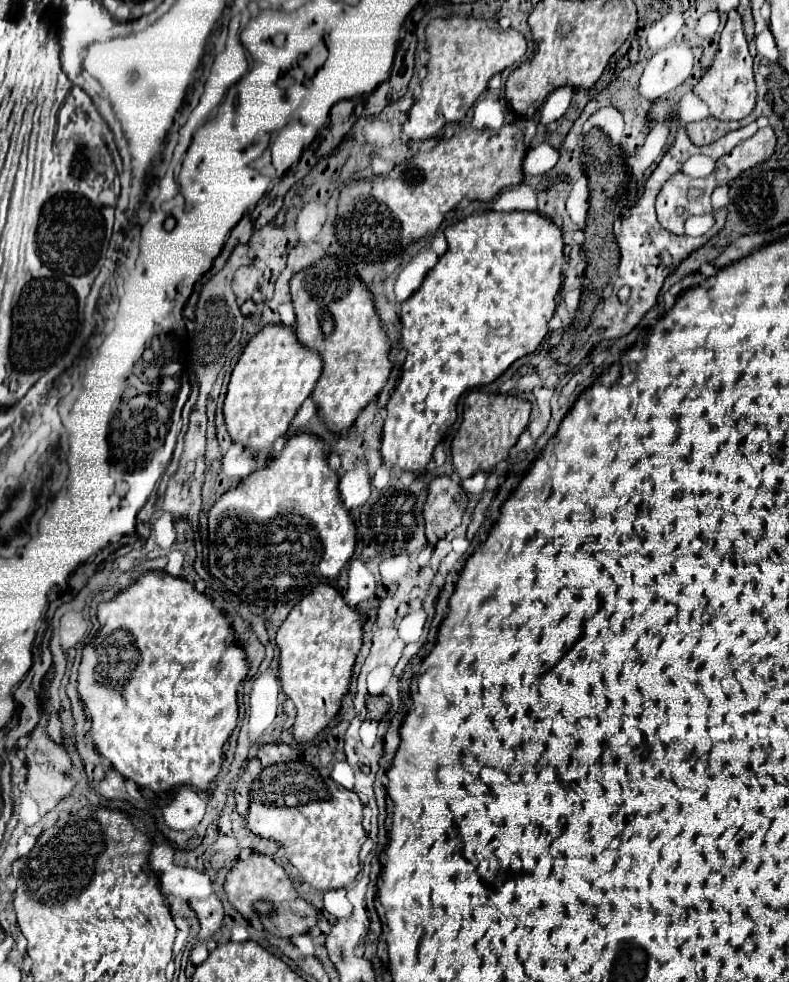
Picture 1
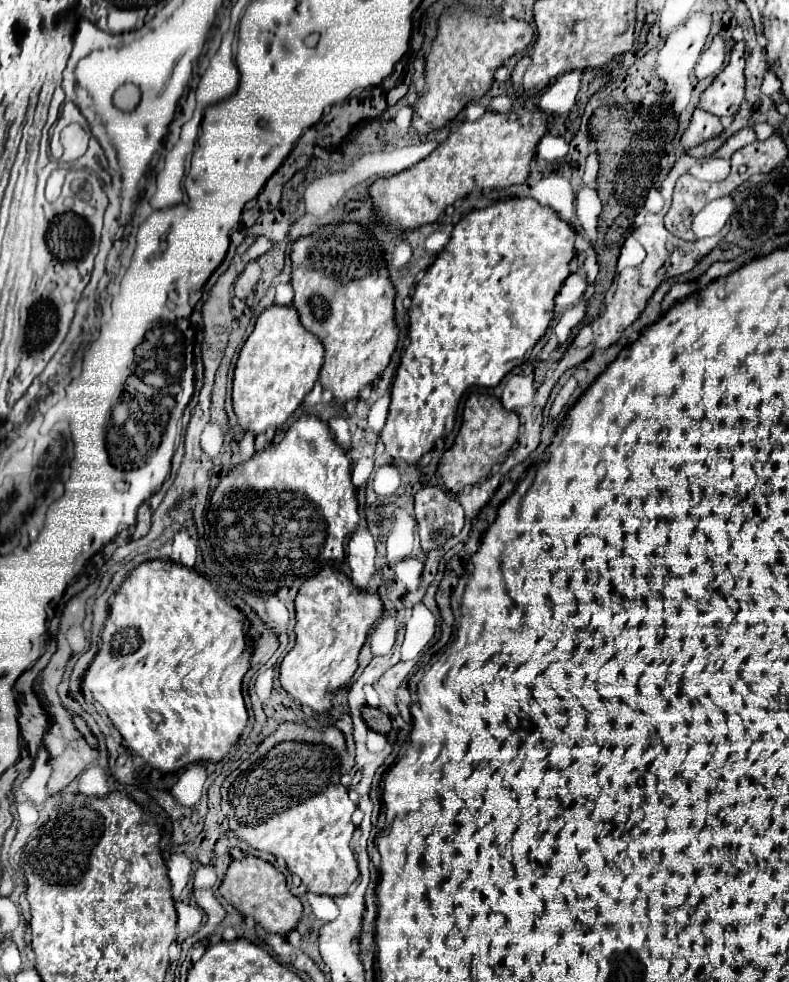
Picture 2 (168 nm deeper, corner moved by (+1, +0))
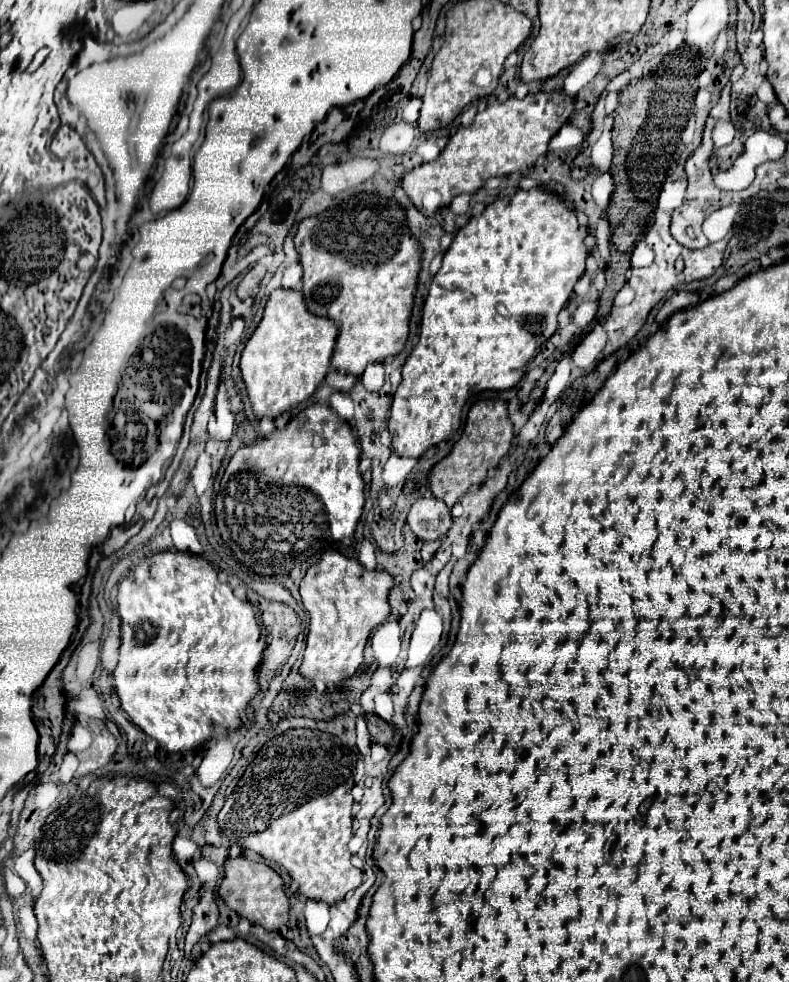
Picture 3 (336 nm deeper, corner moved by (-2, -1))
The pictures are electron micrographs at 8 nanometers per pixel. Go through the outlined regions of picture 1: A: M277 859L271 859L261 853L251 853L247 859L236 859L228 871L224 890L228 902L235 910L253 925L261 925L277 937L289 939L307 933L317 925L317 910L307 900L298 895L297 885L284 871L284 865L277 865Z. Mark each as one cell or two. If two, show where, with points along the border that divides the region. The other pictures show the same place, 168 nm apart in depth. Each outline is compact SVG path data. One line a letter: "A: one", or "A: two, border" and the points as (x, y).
A: one

